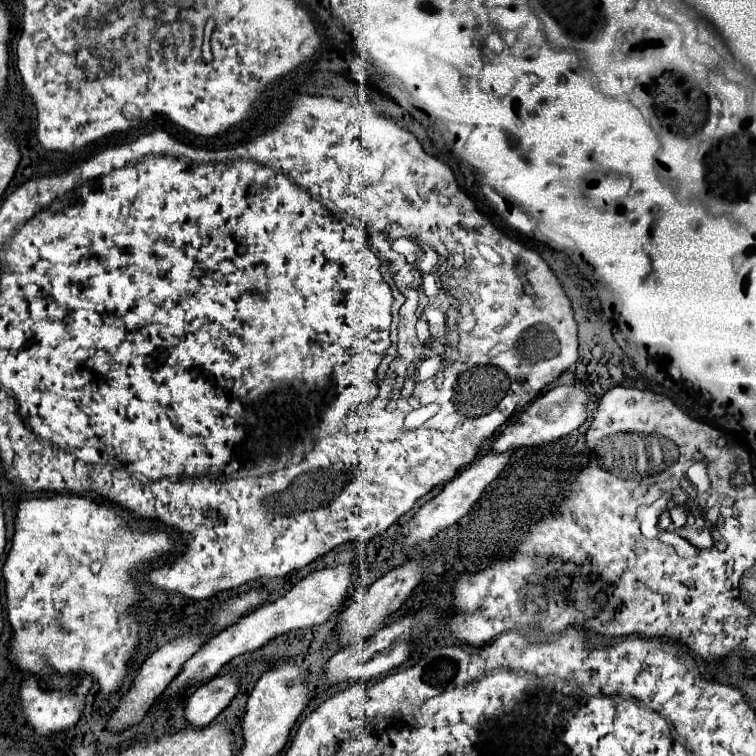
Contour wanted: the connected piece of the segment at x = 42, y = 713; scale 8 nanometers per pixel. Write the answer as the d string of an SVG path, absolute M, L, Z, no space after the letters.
M28 678L28 680L22 682L22 690L20 690L22 712L28 720L28 724L42 736L50 736L50 734L56 734L60 730L72 728L80 718L80 712L84 708L84 696L90 690L90 686L92 686L90 678L84 678L84 680L80 680L80 684L72 692L60 692L60 690L50 690L48 692L48 690L42 690L38 686L36 678Z

